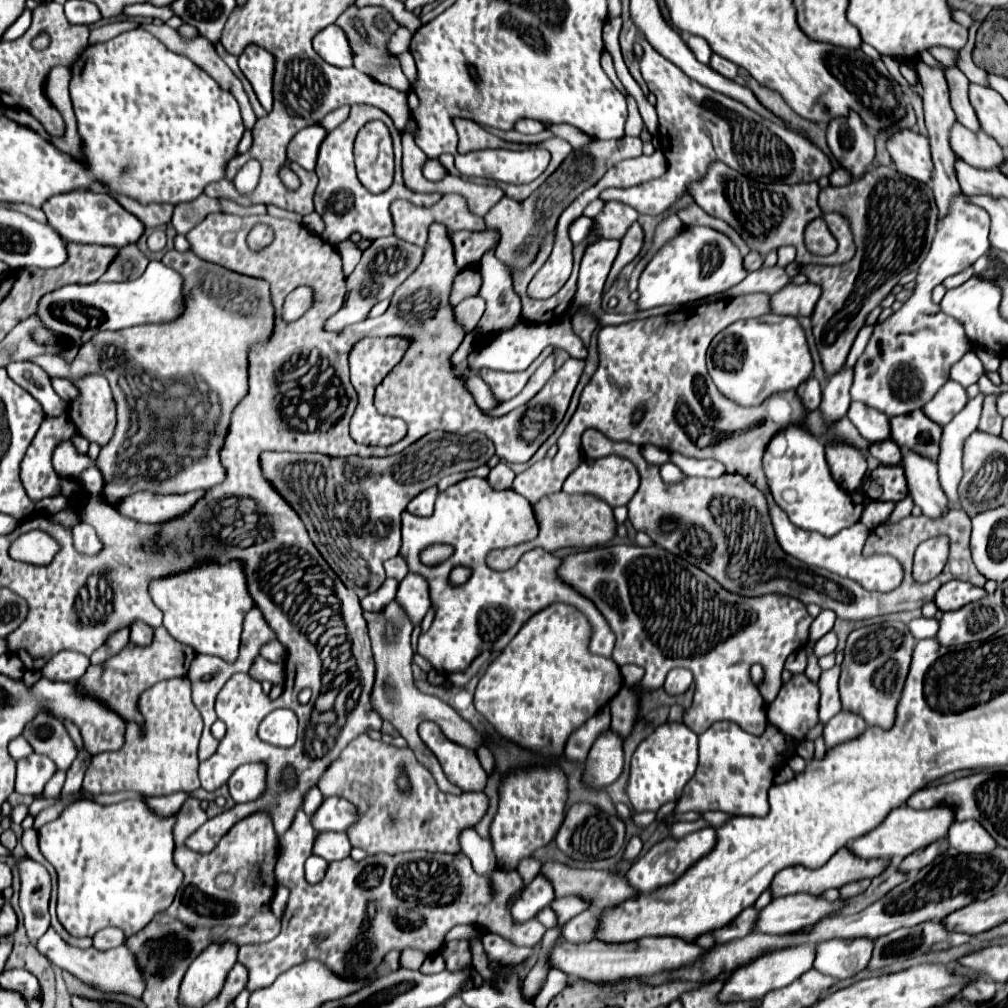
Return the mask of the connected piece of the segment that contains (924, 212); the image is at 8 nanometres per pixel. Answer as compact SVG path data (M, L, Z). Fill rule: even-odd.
M875 167L845 187L829 185L821 189L819 207L823 213L837 211L847 215L857 243L857 255L845 265L801 267L801 273L805 273L811 283L823 287L811 321L825 373L833 375L845 365L849 349L859 329L865 325L867 315L881 305L903 275L919 269L937 233L939 217L937 205L933 205L933 189L891 167Z

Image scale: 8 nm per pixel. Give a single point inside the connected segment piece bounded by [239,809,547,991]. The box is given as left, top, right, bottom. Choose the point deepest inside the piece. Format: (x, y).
(350, 921)

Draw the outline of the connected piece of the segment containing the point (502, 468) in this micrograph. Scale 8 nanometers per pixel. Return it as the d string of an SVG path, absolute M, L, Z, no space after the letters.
M499 463L491 469L489 473L489 483L495 487L495 489L509 489L511 483L515 479L515 471L507 465L507 463Z

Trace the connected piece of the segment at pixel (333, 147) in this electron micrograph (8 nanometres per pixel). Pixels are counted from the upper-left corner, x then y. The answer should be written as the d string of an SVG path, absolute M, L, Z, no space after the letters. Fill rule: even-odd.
M353 105L349 119L343 121L337 129L329 131L329 135L325 137L325 141L321 143L321 149L319 149L315 173L319 175L319 185L315 191L315 211L325 221L325 231L321 237L325 241L329 241L331 245L335 245L343 239L349 239L353 233L359 233L367 241L393 235L395 223L393 223L393 217L389 217L389 205L397 199L403 199L403 201L409 201L409 203L415 203L421 207L435 205L441 199L441 195L437 195L437 193L431 197L425 197L425 195L415 195L411 189L405 187L403 177L401 177L401 131L395 129L395 125L387 113L383 113L381 109L371 107L371 105ZM373 119L381 119L389 127L391 137L395 141L395 181L387 191L383 191L379 195L367 191L361 185L361 181L357 179L357 173L355 173L355 163L353 163L355 135L365 123L369 123Z

